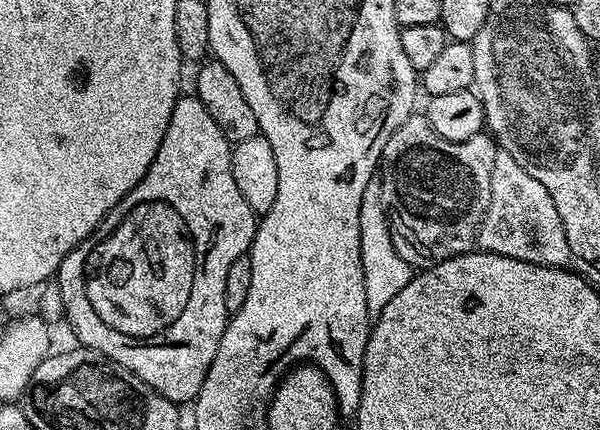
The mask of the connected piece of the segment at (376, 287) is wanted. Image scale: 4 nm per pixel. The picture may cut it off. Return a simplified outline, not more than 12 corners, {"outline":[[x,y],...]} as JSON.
{"outline":[[375,176],[359,208],[367,312],[376,320],[415,270],[393,243]]}

